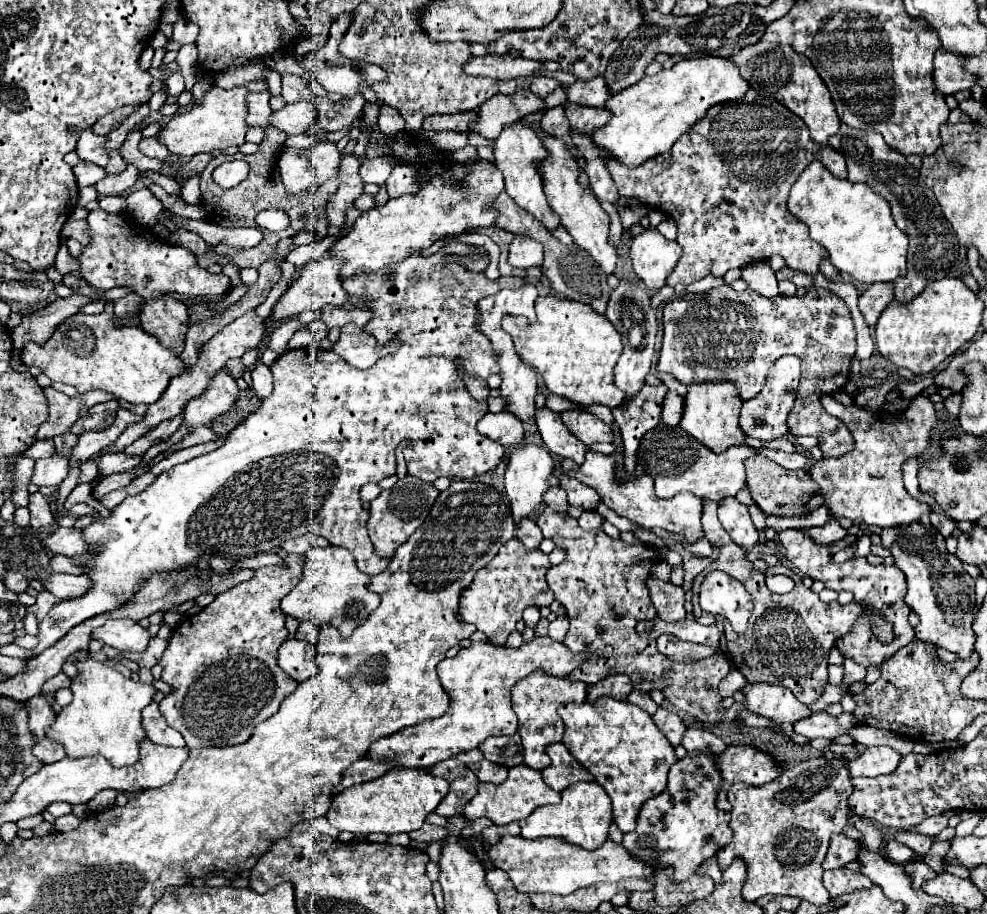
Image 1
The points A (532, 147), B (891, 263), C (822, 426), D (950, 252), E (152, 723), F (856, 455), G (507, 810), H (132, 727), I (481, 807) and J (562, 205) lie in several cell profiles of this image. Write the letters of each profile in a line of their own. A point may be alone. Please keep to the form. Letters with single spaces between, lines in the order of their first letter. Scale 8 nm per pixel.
A
B
C
D
E
F
G I
H
J

